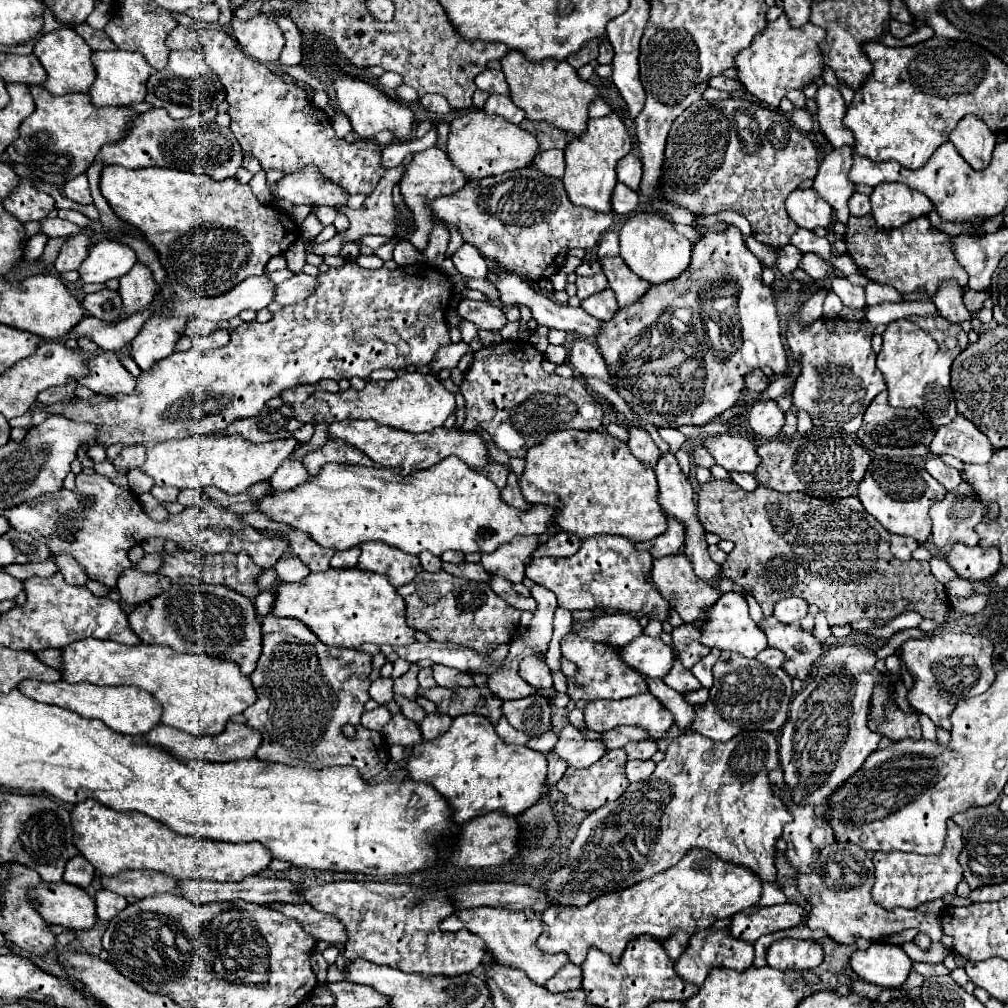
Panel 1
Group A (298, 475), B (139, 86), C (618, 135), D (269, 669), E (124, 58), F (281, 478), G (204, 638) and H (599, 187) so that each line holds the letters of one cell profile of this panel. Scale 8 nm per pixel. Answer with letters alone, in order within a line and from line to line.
A F
B E
C H
D
G

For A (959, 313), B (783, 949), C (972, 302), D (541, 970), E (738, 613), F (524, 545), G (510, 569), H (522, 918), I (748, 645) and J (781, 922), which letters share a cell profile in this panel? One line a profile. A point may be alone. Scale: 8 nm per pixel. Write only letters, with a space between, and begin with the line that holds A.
A
B
C
D H
E I
F G
J

